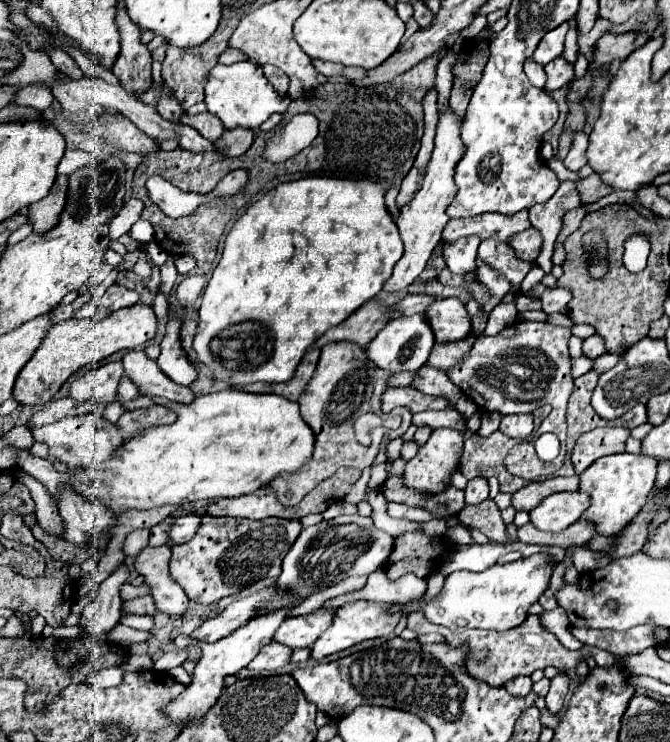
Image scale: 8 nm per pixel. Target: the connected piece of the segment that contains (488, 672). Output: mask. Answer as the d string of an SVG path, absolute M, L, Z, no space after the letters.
M530 614L520 626L506 630L506 632L496 632L496 630L472 630L472 632L462 632L462 634L444 632L444 638L446 638L448 646L456 646L456 648L466 646L468 648L464 670L470 676L474 676L476 680L482 680L490 686L502 686L504 682L508 682L520 674L530 676L534 670L544 670L546 666L556 666L562 672L568 672L568 670L576 668L576 664L580 660L586 660L588 656L592 656L598 666L618 664L618 660L620 660L620 656L612 656L610 652L604 652L596 646L588 646L588 648L584 646L582 650L576 650L576 652L566 650L558 642L558 638L542 626L540 616L536 616L536 614Z

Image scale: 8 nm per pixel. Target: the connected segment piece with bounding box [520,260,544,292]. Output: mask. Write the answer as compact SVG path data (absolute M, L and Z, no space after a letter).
M532 260L532 262L530 262L530 266L532 266L532 268L530 268L530 272L526 274L526 278L524 278L524 280L522 280L522 284L520 284L520 288L522 288L524 292L528 292L532 286L536 286L536 284L542 280L542 276L544 276L544 270L536 264L536 260Z

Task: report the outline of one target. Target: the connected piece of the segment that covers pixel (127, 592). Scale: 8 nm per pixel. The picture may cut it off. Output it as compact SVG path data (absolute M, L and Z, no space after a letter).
M126 582L122 588L120 588L120 596L122 600L132 600L132 598L138 598L138 596L144 596L148 594L148 584L142 584L142 586L132 586L130 582Z

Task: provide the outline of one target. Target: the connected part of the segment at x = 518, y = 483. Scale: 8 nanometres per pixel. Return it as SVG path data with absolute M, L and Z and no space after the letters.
M500 430L492 432L486 438L478 432L470 434L464 442L458 472L464 474L468 480L476 476L496 476L500 480L500 492L520 490L522 486L526 486L526 482L522 478L512 478L512 474L504 470L504 458L516 442L520 440L508 438L506 434L500 434Z

